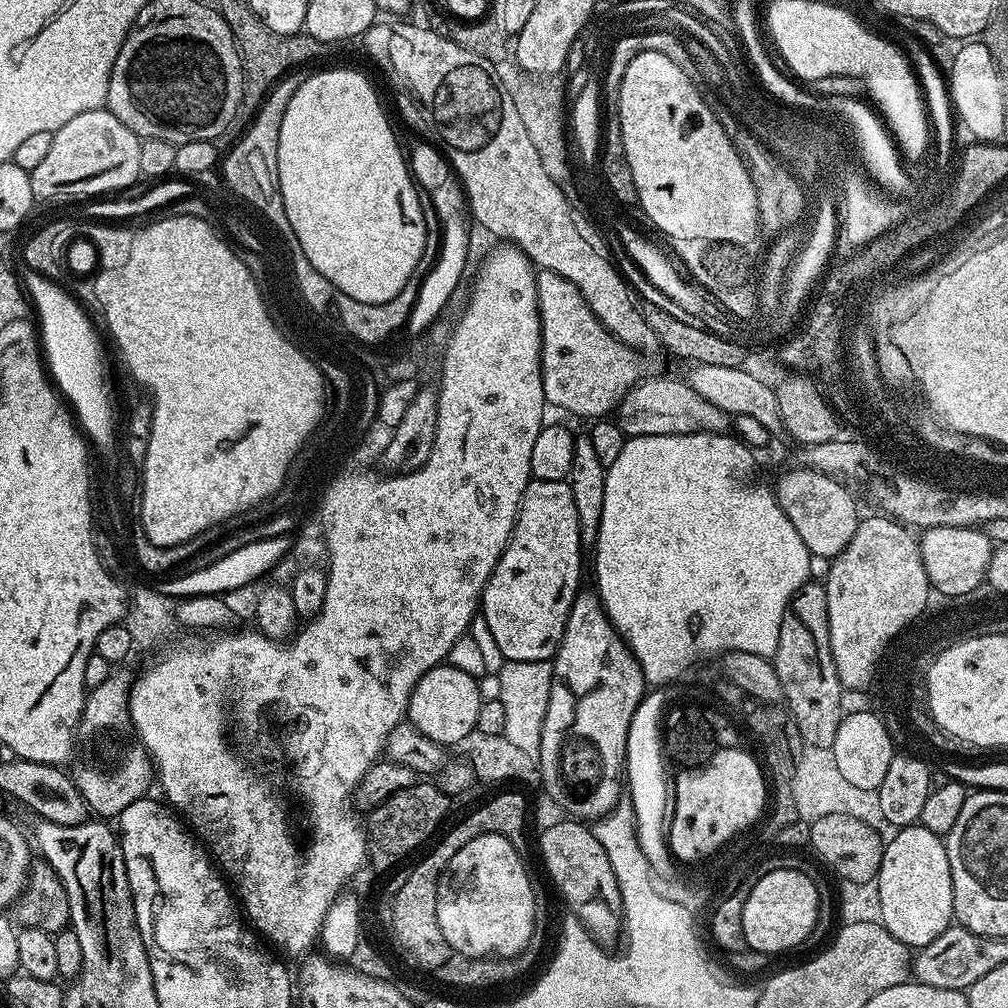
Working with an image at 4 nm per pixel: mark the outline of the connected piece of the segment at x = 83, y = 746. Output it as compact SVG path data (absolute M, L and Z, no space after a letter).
M113 674L106 678L106 682L102 682L102 686L87 693L84 712L80 716L74 779L78 790L84 795L84 803L100 818L119 817L120 812L130 806L130 802L141 799L147 793L144 791L148 783L154 780L150 761L130 731L129 691L129 677Z

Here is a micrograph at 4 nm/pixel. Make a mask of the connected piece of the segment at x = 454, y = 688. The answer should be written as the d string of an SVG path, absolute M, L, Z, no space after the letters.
M445 662L436 665L416 684L408 703L407 719L422 734L443 746L454 746L476 730L482 703L477 677Z

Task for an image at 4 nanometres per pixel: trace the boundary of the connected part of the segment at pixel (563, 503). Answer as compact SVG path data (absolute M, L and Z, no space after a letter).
M529 480L520 499L512 536L486 582L482 597L482 615L507 661L538 662L555 657L564 637L572 604L582 588L580 548L580 523L572 485L567 480Z

